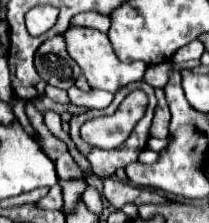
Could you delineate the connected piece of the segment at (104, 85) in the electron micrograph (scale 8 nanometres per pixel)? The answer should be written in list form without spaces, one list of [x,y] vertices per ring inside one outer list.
[[[70,25],[64,31],[64,39],[66,39],[68,55],[80,65],[84,77],[88,79],[90,87],[94,87],[94,89],[104,89],[104,91],[116,93],[122,85],[128,85],[132,81],[140,81],[144,77],[146,63],[144,61],[134,61],[134,63],[118,61],[118,57],[114,53],[106,33],[100,33],[96,29],[88,29],[88,27],[74,27],[74,25]]]

